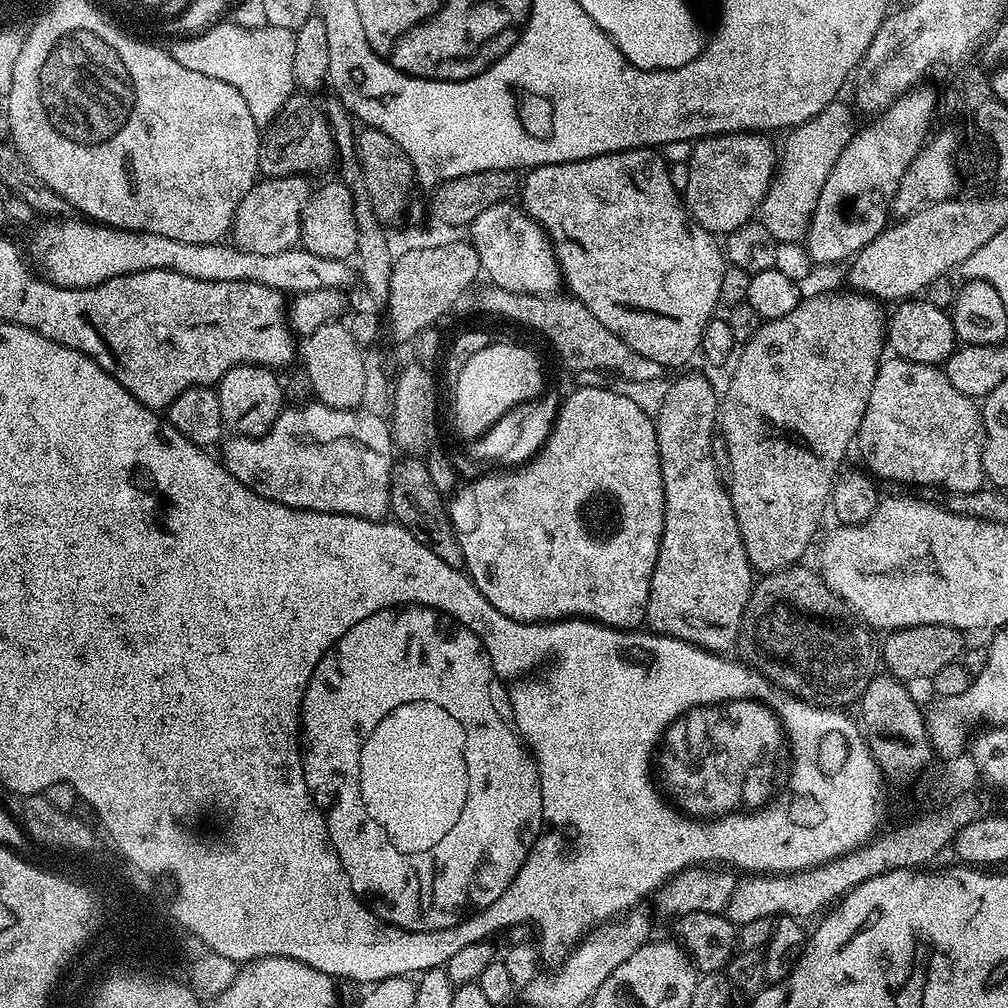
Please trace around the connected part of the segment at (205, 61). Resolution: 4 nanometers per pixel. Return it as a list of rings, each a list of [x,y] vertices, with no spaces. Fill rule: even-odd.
[[[217,22],[202,32],[185,35],[176,45],[170,48],[172,56],[197,74],[206,74],[206,78],[218,78],[226,82],[246,98],[254,122],[267,126],[283,113],[284,104],[294,95],[294,62],[293,33],[281,28],[255,28],[246,30],[231,22]]]

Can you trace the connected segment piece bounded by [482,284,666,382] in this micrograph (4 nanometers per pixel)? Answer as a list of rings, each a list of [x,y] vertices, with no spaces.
[[[492,284],[482,296],[482,308],[486,312],[532,328],[532,332],[543,337],[553,351],[562,352],[566,362],[570,362],[572,366],[582,366],[584,374],[592,374],[594,370],[614,372],[619,374],[619,379],[634,382],[658,379],[665,375],[666,370],[658,362],[654,362],[654,358],[646,358],[646,354],[638,354],[627,346],[613,331],[606,329],[584,303],[573,296],[560,295],[530,295],[528,292],[502,290]]]

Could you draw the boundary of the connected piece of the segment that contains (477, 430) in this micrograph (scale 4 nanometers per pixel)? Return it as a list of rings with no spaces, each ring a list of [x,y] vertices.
[[[491,342],[484,350],[478,351],[462,368],[462,372],[454,378],[456,384],[456,393],[452,396],[452,412],[456,415],[456,428],[465,436],[468,442],[475,440],[490,430],[492,426],[507,411],[514,410],[522,403],[534,400],[546,388],[546,378],[540,374],[540,371],[534,366],[535,352],[518,351],[520,344],[512,342],[511,344],[498,344]]]

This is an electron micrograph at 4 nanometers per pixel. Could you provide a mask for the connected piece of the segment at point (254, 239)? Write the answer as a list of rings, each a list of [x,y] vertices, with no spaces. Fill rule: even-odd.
[[[303,175],[273,176],[261,179],[248,191],[236,211],[234,243],[254,254],[278,254],[301,243],[302,218],[308,205],[310,187]]]

